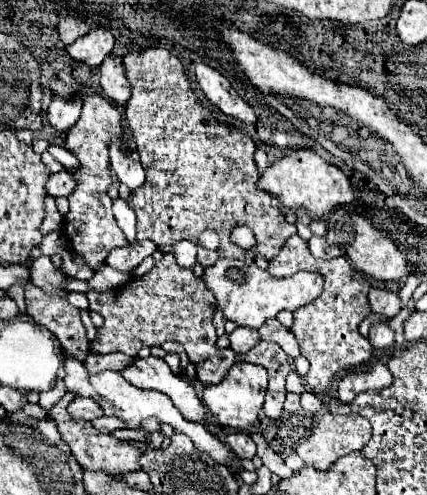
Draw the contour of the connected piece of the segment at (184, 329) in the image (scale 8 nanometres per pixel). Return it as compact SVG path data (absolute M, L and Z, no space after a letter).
M166 253L144 277L130 279L124 287L112 291L86 291L90 311L104 317L104 327L98 329L98 341L90 343L92 353L120 351L136 357L142 347L162 345L164 341L176 341L184 345L192 363L208 359L216 347L216 331L212 327L214 295L206 289L202 277L196 277L192 269L180 267L172 253Z

